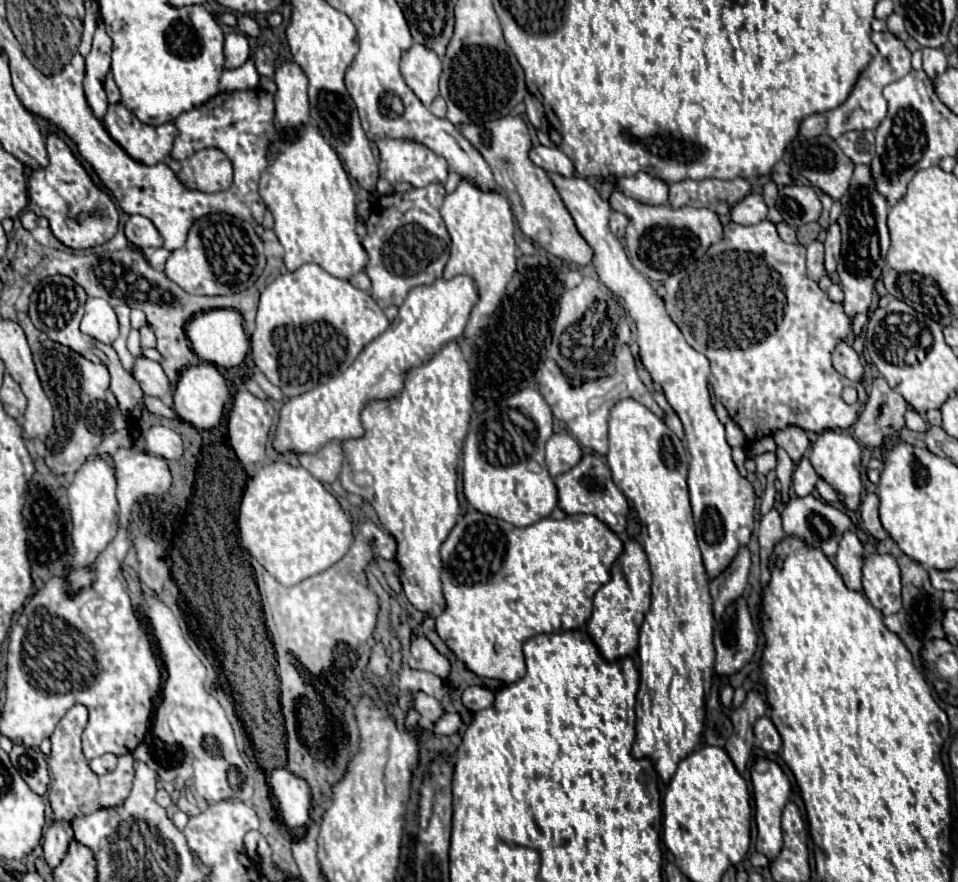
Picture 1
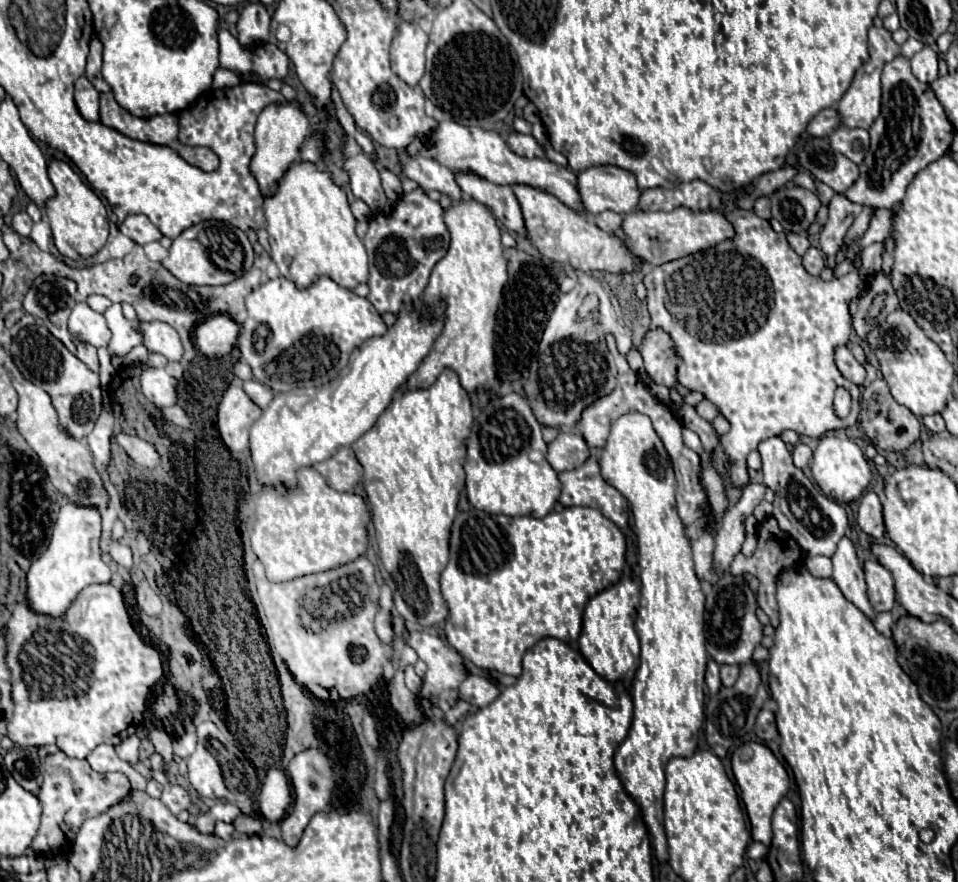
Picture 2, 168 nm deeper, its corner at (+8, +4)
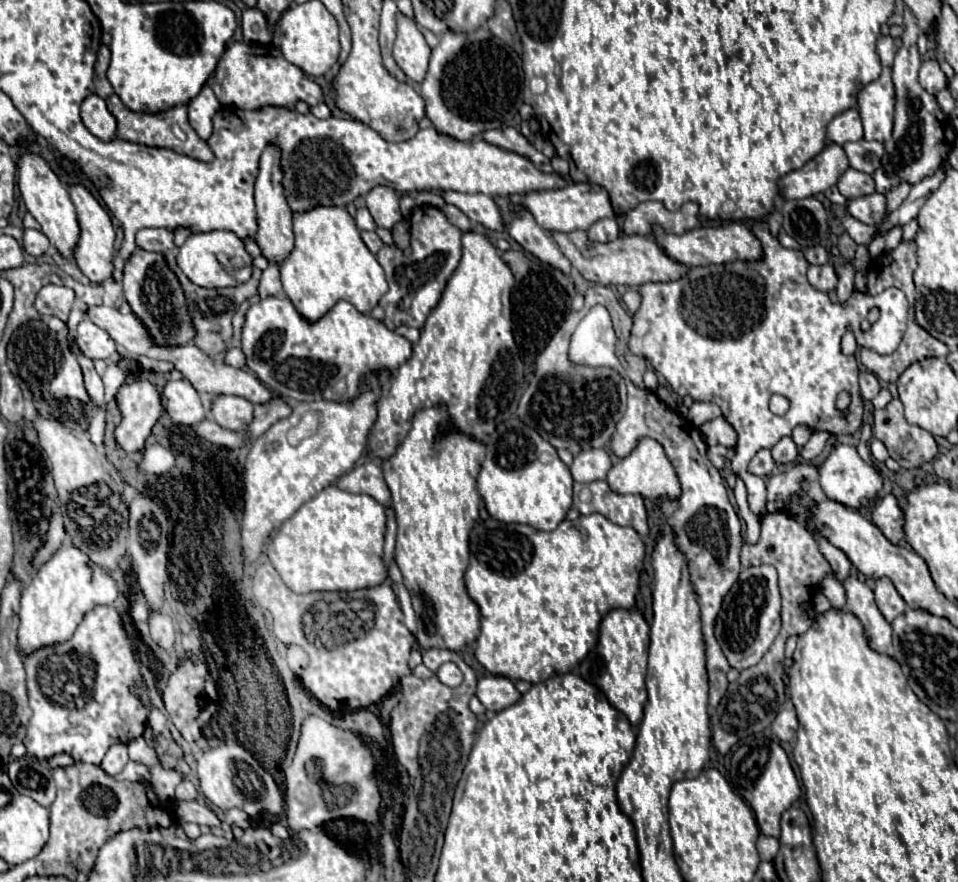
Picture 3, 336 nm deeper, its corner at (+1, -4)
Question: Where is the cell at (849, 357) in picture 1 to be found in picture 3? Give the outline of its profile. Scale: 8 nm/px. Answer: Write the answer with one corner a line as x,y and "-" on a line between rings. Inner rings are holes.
859,372
859,386
861,386
861,396
865,400
873,400
881,388
881,384
873,372

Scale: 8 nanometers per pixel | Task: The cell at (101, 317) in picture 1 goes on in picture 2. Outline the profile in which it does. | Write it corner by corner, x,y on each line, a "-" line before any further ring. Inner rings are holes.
78,302
70,314
68,330
72,336
76,336
82,342
92,344
94,348
108,346
110,342
110,330
106,326
106,320
102,314
94,312
86,302

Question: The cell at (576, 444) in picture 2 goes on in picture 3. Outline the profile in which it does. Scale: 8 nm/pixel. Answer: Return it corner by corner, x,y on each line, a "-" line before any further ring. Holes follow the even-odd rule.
595,448
587,450
587,452
579,452
573,458
573,464
569,466
575,482
605,480
609,468
611,468
609,454
605,450
595,450

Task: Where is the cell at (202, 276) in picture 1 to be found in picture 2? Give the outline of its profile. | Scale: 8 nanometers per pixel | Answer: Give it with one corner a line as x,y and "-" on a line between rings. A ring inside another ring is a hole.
204,221
184,230
178,238
174,238
168,258
162,260
164,268
168,268
184,284
220,286
234,280
230,270
218,270
218,266
210,266
210,258
202,254
202,242
198,242
198,234
210,225
210,222

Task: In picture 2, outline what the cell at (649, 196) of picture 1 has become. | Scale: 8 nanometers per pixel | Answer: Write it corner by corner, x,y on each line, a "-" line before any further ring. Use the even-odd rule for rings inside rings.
598,166
576,174
578,194
586,216
596,216
604,210
630,214
638,208
640,190
636,178
618,166

